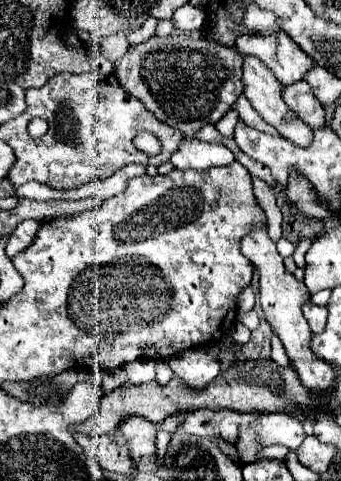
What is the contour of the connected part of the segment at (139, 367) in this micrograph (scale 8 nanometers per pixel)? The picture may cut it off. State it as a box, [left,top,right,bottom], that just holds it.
[124,361,162,385]

